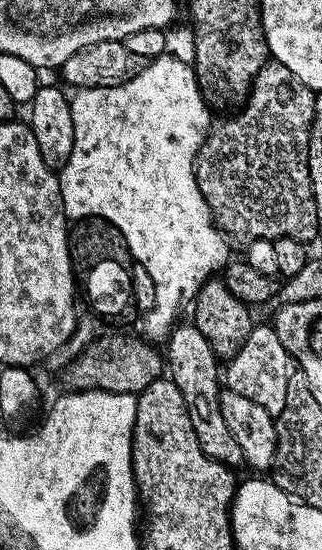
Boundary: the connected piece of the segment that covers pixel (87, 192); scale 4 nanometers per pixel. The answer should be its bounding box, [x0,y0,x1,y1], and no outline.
[58,52,231,343]

